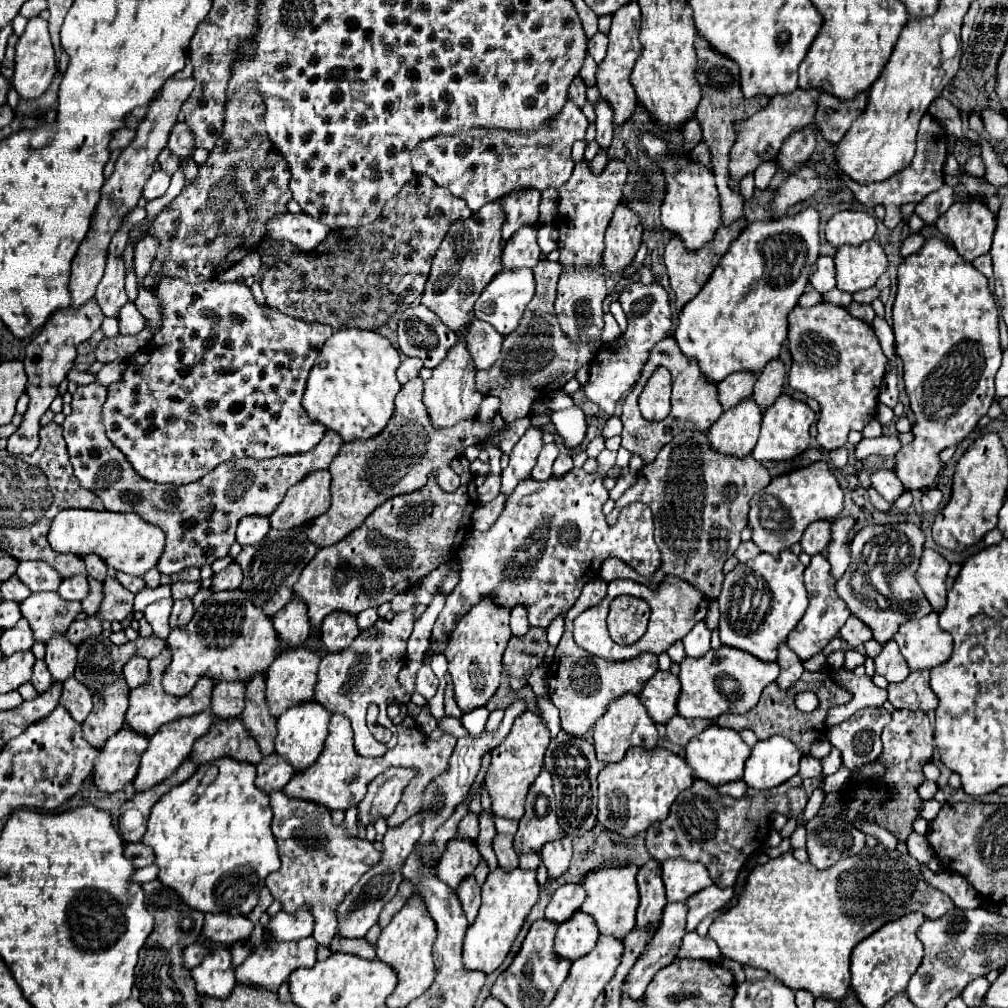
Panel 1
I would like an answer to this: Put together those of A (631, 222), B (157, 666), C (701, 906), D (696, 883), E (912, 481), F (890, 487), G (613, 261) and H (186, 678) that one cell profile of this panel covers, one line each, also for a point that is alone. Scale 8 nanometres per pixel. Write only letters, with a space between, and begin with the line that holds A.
A G
B
C
D
E
F
H

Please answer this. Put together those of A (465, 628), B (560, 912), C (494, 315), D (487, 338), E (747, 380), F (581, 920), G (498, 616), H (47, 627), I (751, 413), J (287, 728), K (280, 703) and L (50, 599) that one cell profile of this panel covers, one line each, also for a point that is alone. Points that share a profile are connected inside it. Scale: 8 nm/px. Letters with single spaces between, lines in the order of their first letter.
A G
B
C
D
E
F
H L
I
J
K

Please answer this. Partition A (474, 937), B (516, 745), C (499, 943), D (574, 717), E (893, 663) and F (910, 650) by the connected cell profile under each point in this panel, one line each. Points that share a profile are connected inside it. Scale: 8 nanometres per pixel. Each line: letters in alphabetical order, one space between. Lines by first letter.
A C
B
D
E
F

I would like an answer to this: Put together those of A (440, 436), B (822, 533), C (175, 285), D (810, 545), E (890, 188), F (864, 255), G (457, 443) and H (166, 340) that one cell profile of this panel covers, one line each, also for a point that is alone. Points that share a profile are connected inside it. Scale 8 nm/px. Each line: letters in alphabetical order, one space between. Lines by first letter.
A G
B D
C H
E
F

